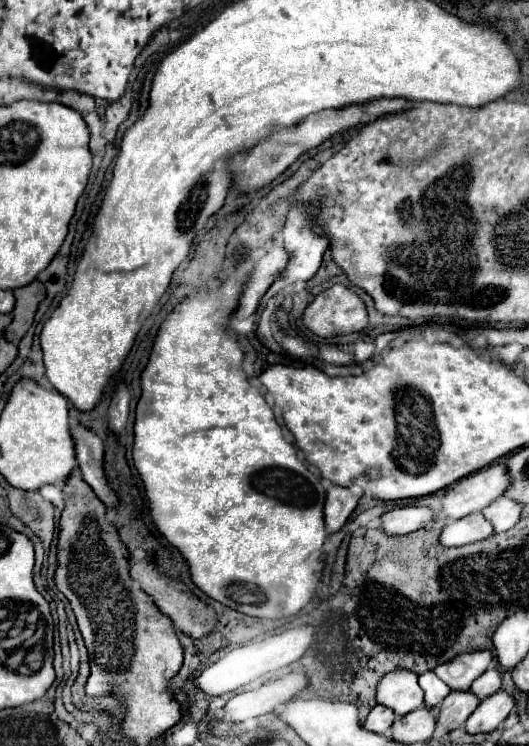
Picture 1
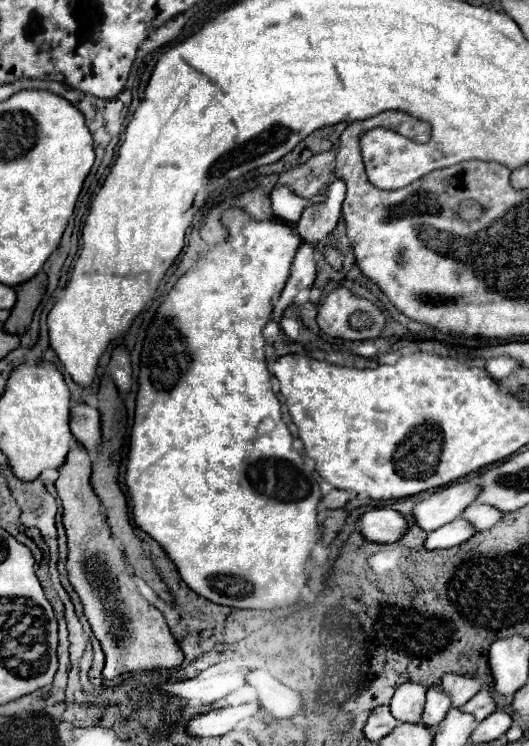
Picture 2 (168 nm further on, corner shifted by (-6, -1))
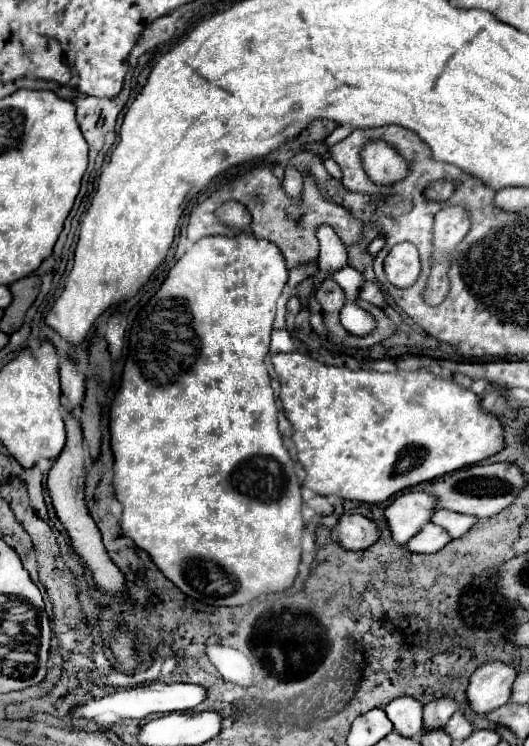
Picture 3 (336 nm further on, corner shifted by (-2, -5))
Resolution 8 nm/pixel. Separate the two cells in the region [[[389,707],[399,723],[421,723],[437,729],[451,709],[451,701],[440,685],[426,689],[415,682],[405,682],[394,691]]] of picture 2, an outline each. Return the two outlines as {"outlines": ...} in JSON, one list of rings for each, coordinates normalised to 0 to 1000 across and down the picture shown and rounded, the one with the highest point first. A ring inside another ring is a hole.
{"outlines":[[[[766,914],[749,922],[735,944],[737,956],[754,969],[796,969],[807,924],[784,914]]],[[[832,918],[807,922],[796,971],[807,976],[826,977],[834,966],[841,965],[849,950],[853,950],[851,934]]]]}

